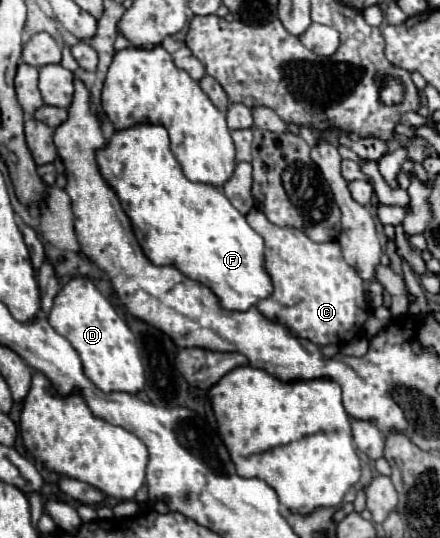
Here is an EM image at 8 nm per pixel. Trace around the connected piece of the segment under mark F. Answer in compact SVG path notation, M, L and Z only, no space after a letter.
M135 124L115 130L107 146L97 150L105 182L115 190L145 256L153 264L169 264L185 276L209 286L227 310L249 310L273 292L263 268L263 238L217 186L191 182L171 154L167 130L159 124Z

